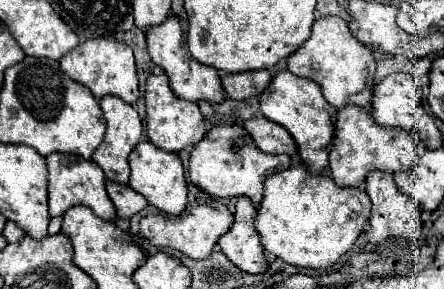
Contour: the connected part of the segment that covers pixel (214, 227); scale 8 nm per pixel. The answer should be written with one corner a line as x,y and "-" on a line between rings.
210,199
210,201
200,201
196,207
188,205
186,211
178,217
170,217
166,213
136,213
132,219
130,219
130,231
136,233
136,235
144,235
152,245
158,245
158,247
172,247
192,259
206,259
218,237
224,235
228,229
232,227
232,213
230,209
220,203
218,199

